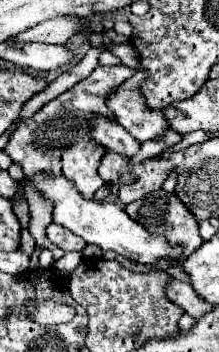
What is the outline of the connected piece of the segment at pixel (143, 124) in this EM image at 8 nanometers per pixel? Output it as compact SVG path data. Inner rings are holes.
M137 70L107 96L107 106L115 114L117 122L139 142L159 138L169 126L163 112L149 108L141 96L141 86L147 76L147 70Z

